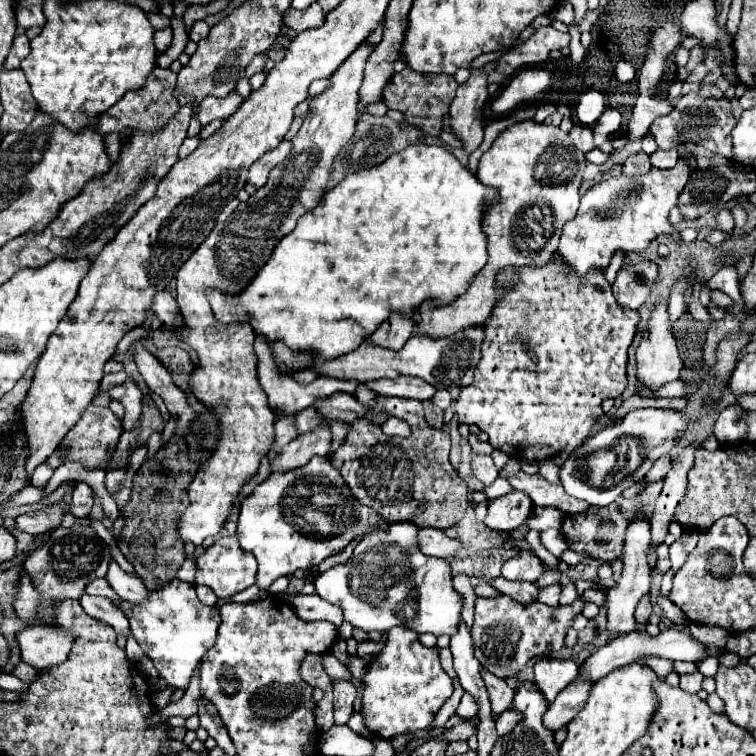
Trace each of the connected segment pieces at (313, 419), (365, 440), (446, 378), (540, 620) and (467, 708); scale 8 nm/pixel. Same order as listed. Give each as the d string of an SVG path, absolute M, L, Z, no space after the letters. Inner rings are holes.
M309 405L307 409L303 409L303 411L299 411L299 413L295 415L295 425L297 425L297 431L299 431L299 433L307 433L307 431L315 429L315 427L321 425L321 423L325 423L325 421L319 419L317 411L313 409L313 405Z
M377 395L375 405L377 409L411 407L411 413L405 417L411 427L411 437L393 437L391 443L379 423L373 423L367 417L355 419L355 423L347 423L347 439L329 457L331 465L339 469L357 501L375 509L389 523L413 521L419 527L437 529L457 525L467 509L467 483L457 475L449 461L449 433L443 429L435 429L425 421L423 405L419 399Z
M475 327L469 329L467 333L457 333L455 337L449 339L431 339L427 335L415 335L411 337L405 347L401 351L391 351L391 349L383 349L379 345L371 345L371 341L363 341L363 345L359 345L359 349L337 357L335 361L319 361L319 357L315 357L311 369L317 371L319 375L327 375L333 379L341 379L341 381L373 381L373 379L381 379L381 377L399 377L399 375L413 375L413 377L421 377L427 383L431 383L433 387L449 387L449 385L469 385L473 381L473 369L479 361L479 345L485 339L483 327Z
M499 595L493 599L479 597L475 601L475 623L471 627L471 635L475 641L475 657L493 675L503 679L513 677L525 667L529 659L549 655L555 649L559 651L563 647L565 629L571 625L573 615L583 611L583 605L583 597L577 597L573 605L559 607L549 607L545 603L521 605L519 601L507 595Z
M471 693L463 695L463 699L461 699L459 707L457 707L457 715L463 717L463 719L471 719L471 717L477 715L477 703L475 703L475 699L473 699Z

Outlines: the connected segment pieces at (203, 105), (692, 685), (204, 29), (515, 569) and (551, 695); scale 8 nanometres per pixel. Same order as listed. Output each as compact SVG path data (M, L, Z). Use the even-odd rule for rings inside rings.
M229 93L227 97L219 99L219 97L205 97L199 103L199 109L195 111L195 119L201 123L201 127L205 127L207 123L215 121L215 119L227 119L229 115L233 115L237 111L237 107L243 103L243 99L235 93Z
M697 671L697 673L691 673L691 675L681 675L681 689L685 693L699 693L701 691L701 681L703 681L703 675Z
M196 21L190 32L190 39L194 42L199 42L201 39L206 38L209 34L210 26L204 21Z
M519 551L517 557L505 561L501 575L509 581L527 581L537 583L539 577L545 573L545 563L531 551Z
M539 659L535 663L535 685L549 703L555 701L559 691L563 691L577 675L579 665L571 659Z

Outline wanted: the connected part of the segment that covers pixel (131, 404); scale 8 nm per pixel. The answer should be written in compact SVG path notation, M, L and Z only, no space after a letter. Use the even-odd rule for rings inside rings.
M127 379L123 385L115 385L109 389L113 399L119 399L125 405L125 431L131 431L141 415L141 401L143 395L133 379Z

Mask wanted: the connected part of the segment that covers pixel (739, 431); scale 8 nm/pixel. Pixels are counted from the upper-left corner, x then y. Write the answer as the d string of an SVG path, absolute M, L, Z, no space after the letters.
M729 405L717 419L713 427L713 435L719 439L721 445L743 441L747 437L747 427L745 421L741 419L741 407L739 405Z

